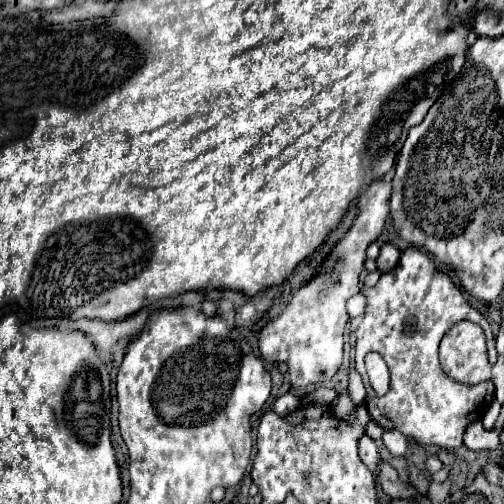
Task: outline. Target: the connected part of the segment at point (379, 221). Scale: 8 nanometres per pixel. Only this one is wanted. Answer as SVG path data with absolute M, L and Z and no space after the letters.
M376 180L368 186L366 192L358 196L356 218L352 228L344 238L332 248L332 252L322 260L316 274L292 292L286 308L272 318L258 336L260 354L268 362L286 362L290 366L290 386L304 388L310 384L330 380L342 364L342 346L344 346L344 326L348 320L346 302L360 292L360 272L366 260L366 248L374 242L386 222L388 202L390 202L392 184L386 180Z

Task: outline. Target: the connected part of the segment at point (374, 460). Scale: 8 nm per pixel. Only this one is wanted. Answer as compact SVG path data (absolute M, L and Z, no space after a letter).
M362 436L358 440L358 452L360 452L360 460L376 474L376 466L380 462L380 456L378 456L378 446L374 444L374 440L368 436Z

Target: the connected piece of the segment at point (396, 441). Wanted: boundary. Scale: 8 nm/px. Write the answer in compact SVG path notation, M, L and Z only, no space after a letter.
M384 430L382 440L384 440L384 446L394 456L404 456L408 452L408 448L410 448L410 440L398 430Z

